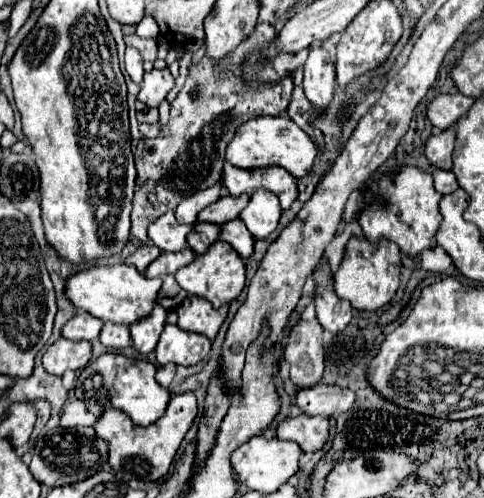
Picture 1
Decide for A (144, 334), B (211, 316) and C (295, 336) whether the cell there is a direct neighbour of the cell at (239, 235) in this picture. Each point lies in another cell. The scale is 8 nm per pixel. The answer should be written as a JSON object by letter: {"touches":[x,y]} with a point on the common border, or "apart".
{"A":"apart","B":"apart","C":"apart"}

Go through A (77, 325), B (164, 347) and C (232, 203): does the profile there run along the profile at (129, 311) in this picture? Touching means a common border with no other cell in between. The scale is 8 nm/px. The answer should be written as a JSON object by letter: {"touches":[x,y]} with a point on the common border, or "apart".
{"A":{"touches":[92,315]},"B":"apart","C":"apart"}

